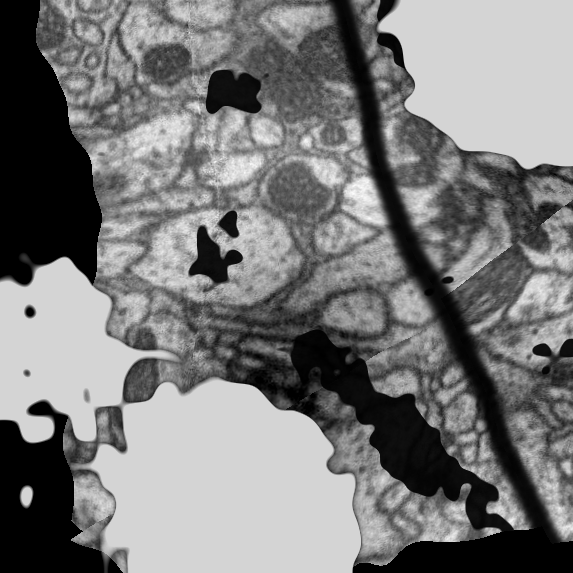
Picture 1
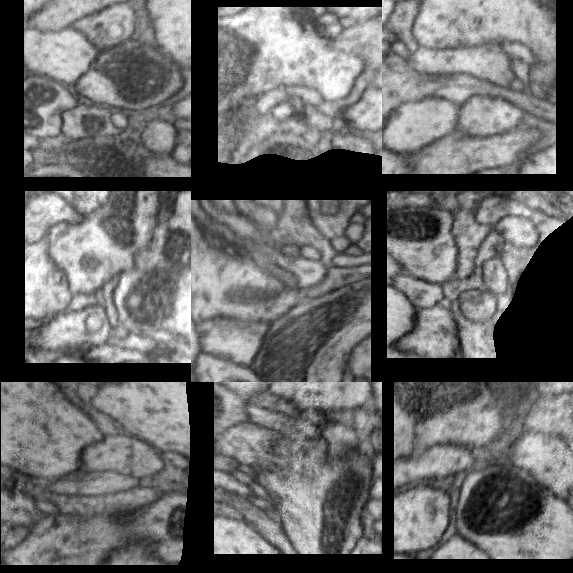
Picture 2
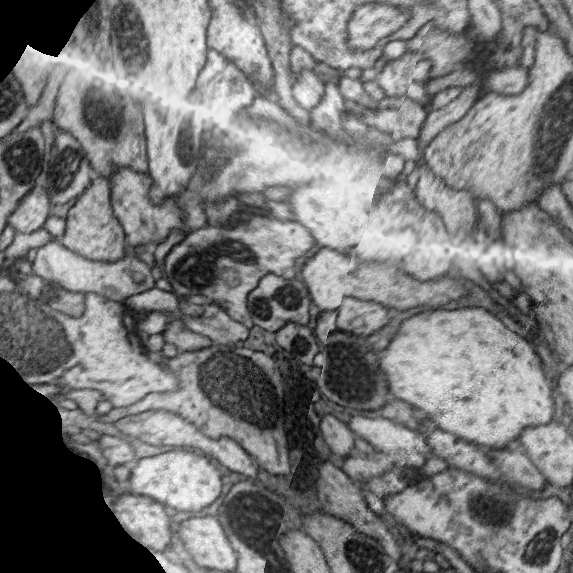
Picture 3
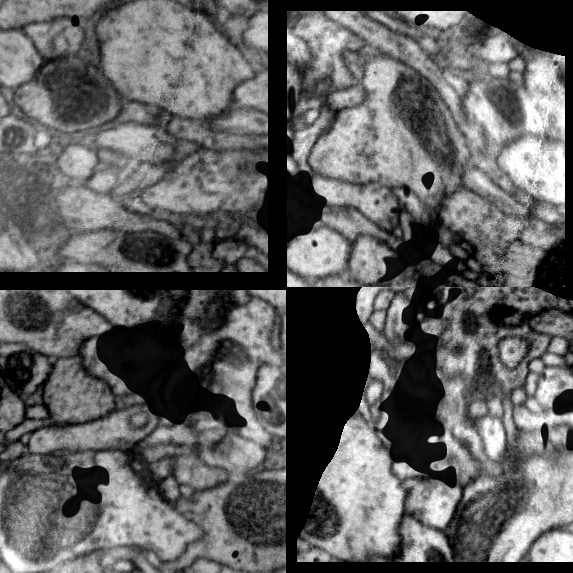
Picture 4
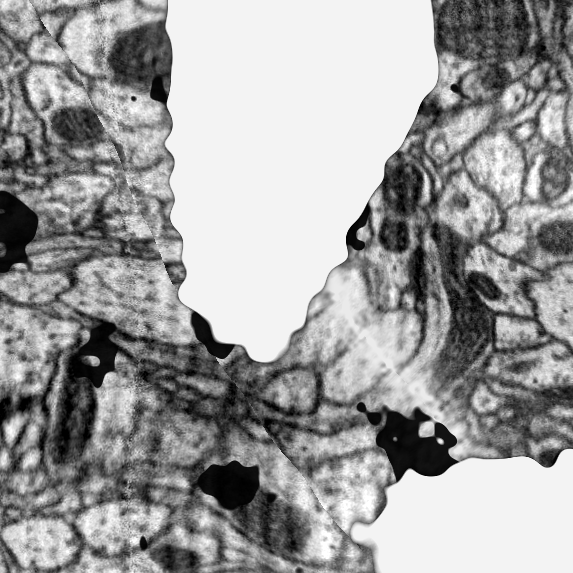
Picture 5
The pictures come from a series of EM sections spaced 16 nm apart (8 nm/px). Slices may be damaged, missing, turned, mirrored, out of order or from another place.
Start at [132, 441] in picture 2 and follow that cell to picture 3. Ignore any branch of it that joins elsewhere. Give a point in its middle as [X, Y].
[559, 454]

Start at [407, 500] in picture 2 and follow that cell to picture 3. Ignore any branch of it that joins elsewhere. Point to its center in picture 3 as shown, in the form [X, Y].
[188, 482]

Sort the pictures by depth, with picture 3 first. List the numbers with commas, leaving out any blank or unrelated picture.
3, 1, 4, 5, 2

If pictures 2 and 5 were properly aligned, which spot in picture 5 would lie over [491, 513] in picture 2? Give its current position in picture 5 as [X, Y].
[155, 44]

